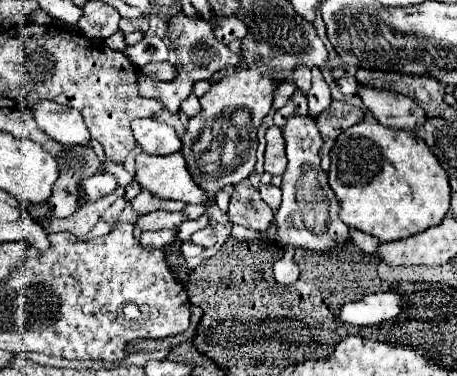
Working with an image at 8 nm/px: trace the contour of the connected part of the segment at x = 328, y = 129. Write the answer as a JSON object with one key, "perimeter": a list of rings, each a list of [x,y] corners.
{"perimeter":[[[332,100],[330,108],[324,110],[322,114],[318,114],[314,120],[316,120],[316,128],[318,128],[318,132],[320,132],[322,140],[324,140],[324,144],[320,148],[322,150],[320,152],[320,158],[322,158],[320,166],[324,170],[328,170],[328,166],[330,166],[328,152],[330,152],[332,144],[336,142],[336,138],[340,136],[340,132],[344,132],[346,128],[362,122],[364,114],[362,114],[362,110],[358,106],[350,106],[346,102]]]}

